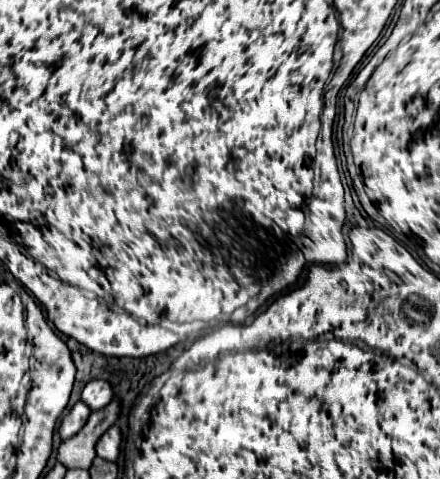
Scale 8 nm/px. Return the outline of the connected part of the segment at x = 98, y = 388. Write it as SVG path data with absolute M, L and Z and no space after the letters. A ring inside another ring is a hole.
M89 381L81 393L81 401L85 401L93 411L103 409L113 399L113 387L109 381Z

